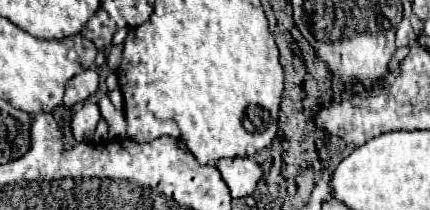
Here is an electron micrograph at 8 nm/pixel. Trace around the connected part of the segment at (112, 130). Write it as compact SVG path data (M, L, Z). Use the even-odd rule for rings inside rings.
M107 95L99 101L99 109L101 109L103 119L109 123L109 139L123 139L125 137L125 119L123 119L123 113L113 107L113 103L109 101Z

